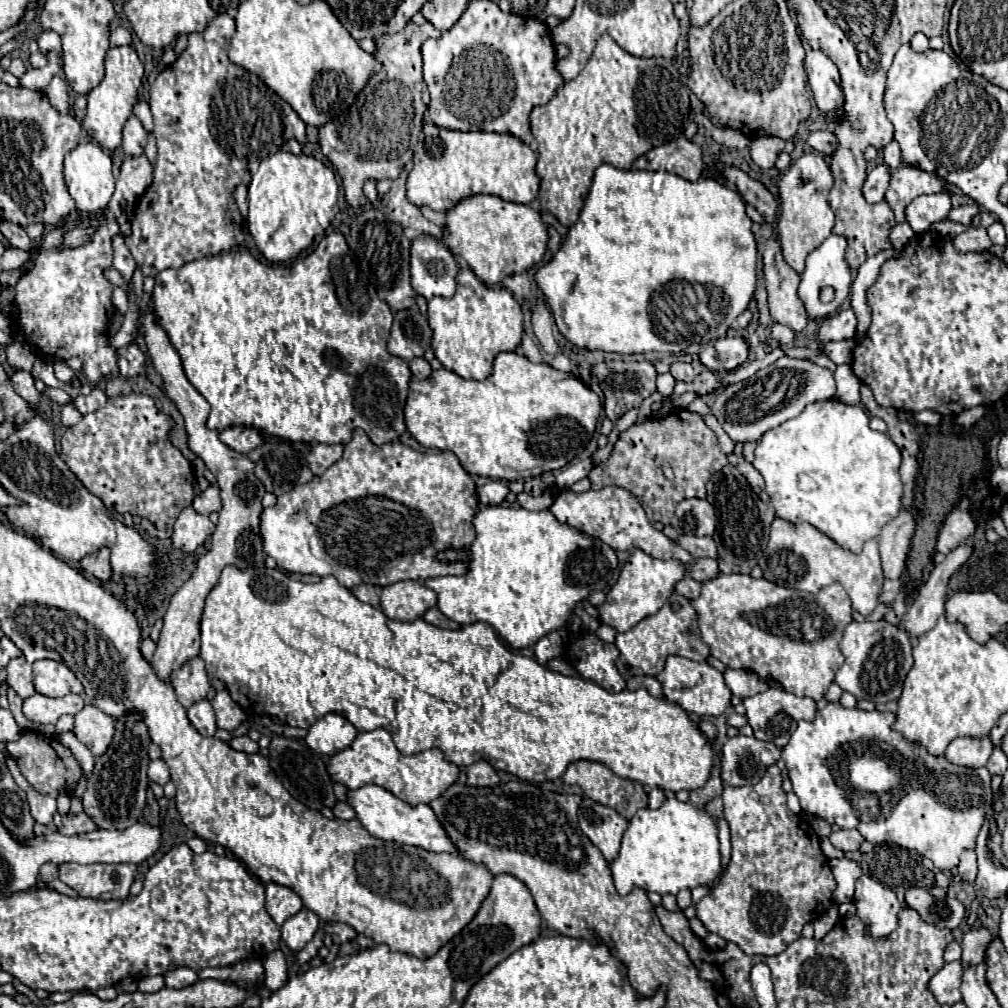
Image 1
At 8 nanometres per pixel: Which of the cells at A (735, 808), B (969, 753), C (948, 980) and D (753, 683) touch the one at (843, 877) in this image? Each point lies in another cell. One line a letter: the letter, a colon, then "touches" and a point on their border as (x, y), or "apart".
A: touches (833, 879)
B: apart
C: apart
D: apart

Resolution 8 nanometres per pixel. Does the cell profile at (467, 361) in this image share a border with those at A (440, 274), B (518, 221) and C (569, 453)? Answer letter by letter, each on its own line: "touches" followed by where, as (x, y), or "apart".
A: touches (455, 288)
B: touches (481, 279)
C: touches (478, 379)

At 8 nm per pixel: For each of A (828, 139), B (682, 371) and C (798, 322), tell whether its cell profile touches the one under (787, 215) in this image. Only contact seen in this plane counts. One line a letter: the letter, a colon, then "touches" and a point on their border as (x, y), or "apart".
A: touches (821, 154)
B: apart
C: touches (783, 256)

